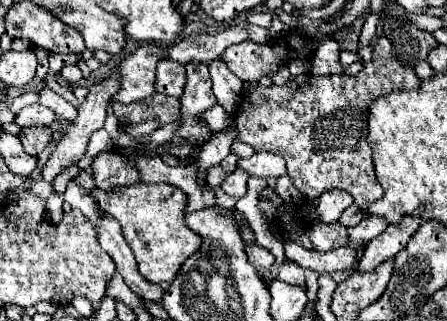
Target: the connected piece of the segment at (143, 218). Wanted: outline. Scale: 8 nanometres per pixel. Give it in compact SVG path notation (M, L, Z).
M136 183L136 185L124 187L124 189L108 191L92 189L90 193L92 193L92 197L96 197L98 205L106 213L110 213L112 217L116 217L120 221L122 233L124 233L132 253L136 255L140 275L152 283L160 283L160 285L170 283L176 277L182 263L190 255L194 255L202 245L202 237L198 233L194 233L192 229L188 229L184 223L184 205L186 205L188 197L174 185Z

